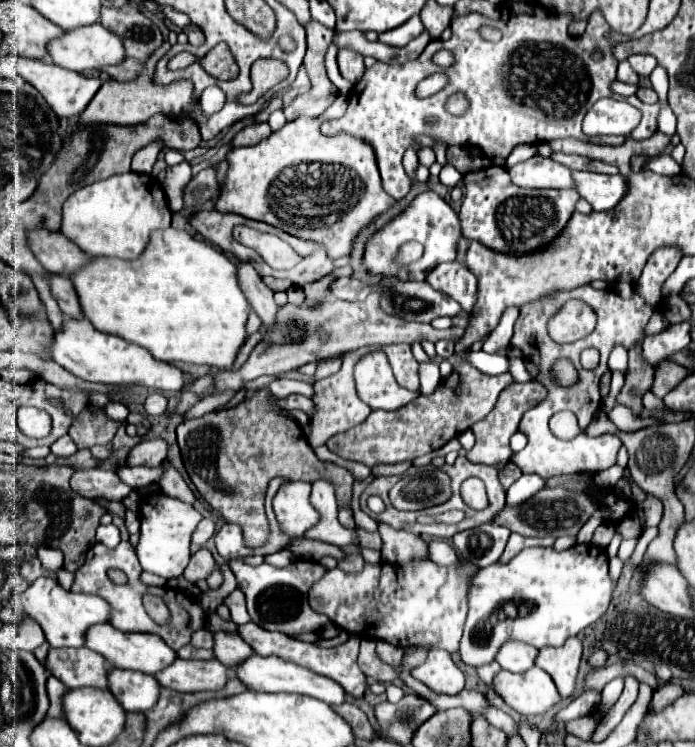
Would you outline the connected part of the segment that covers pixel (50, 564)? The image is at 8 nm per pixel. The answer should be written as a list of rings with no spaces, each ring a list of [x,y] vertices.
[[[40,547],[40,549],[38,549],[38,555],[40,555],[40,563],[42,563],[44,571],[50,573],[52,577],[56,577],[56,573],[58,573],[60,567],[62,567],[64,555],[62,555],[60,551],[50,549],[50,547]]]

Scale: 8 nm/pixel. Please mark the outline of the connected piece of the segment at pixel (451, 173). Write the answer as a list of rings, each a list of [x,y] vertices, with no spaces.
[[[447,164],[445,166],[439,173],[439,179],[442,184],[452,189],[462,180],[463,175],[456,168],[451,167],[452,165]]]

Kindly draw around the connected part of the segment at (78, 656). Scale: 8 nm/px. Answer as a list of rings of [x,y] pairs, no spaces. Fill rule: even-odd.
[[[88,647],[80,649],[50,649],[46,659],[48,669],[54,677],[58,677],[66,687],[96,687],[96,689],[110,689],[108,687],[108,673],[110,667],[100,653],[90,651]]]

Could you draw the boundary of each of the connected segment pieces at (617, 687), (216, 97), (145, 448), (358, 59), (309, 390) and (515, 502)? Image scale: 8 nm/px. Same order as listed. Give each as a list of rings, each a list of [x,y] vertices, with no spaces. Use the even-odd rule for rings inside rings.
[[[618,677],[618,679],[612,679],[604,689],[602,689],[602,701],[598,705],[598,711],[602,715],[608,713],[608,709],[618,701],[620,693],[622,693],[622,687],[624,687],[624,681]]]
[[[216,85],[214,87],[206,87],[202,97],[200,97],[200,103],[204,103],[204,113],[206,115],[212,115],[212,113],[220,111],[224,107],[224,101],[226,101],[226,97]]]
[[[152,437],[152,439],[144,439],[140,441],[128,455],[128,465],[150,465],[150,467],[158,467],[166,461],[168,457],[168,443],[160,437]]]
[[[346,47],[338,51],[338,67],[342,77],[348,79],[350,83],[358,83],[358,79],[362,79],[362,75],[356,75],[356,71],[366,71],[364,57],[358,51],[352,51]]]
[[[272,381],[268,385],[268,389],[276,395],[276,397],[286,397],[290,393],[302,393],[302,395],[312,398],[314,395],[314,387],[302,381]]]
[[[532,473],[532,475],[522,475],[508,491],[506,491],[506,505],[508,507],[518,507],[526,503],[530,497],[534,497],[540,489],[546,487],[546,481]]]

